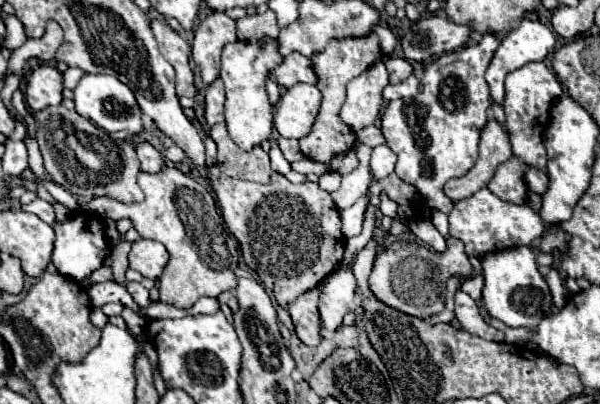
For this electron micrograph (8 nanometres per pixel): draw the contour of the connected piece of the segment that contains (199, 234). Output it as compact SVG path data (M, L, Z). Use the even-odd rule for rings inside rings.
M166 166L160 174L140 172L138 184L146 194L144 202L122 204L112 198L92 198L82 204L82 210L108 220L130 218L142 238L158 240L166 246L170 262L158 280L160 302L190 308L200 296L216 298L220 292L234 290L238 286L234 274L240 256L238 240L226 230L210 192L174 166Z

